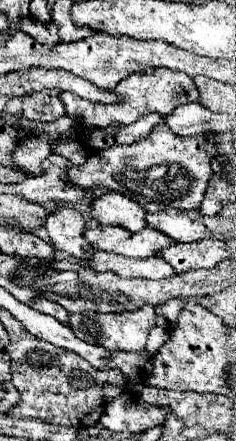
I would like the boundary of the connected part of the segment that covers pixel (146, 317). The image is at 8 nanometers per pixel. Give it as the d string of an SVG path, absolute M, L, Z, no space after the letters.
M144 305L138 311L128 313L72 313L68 327L84 341L98 343L106 349L122 349L122 351L144 351L150 329L156 325L154 307Z

